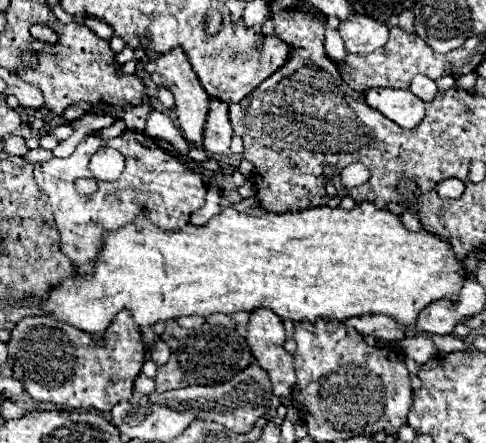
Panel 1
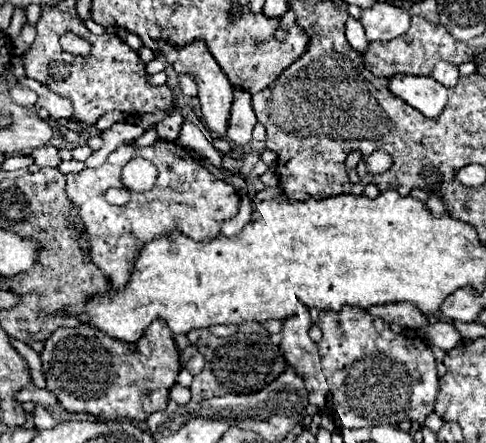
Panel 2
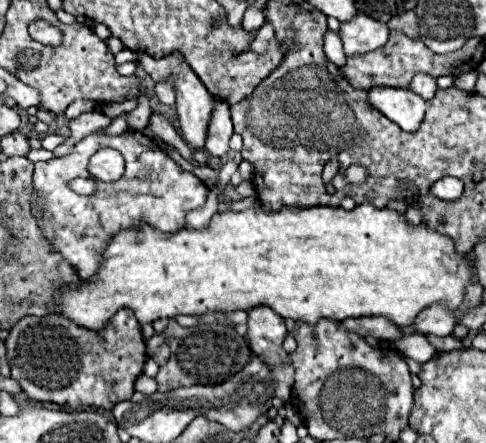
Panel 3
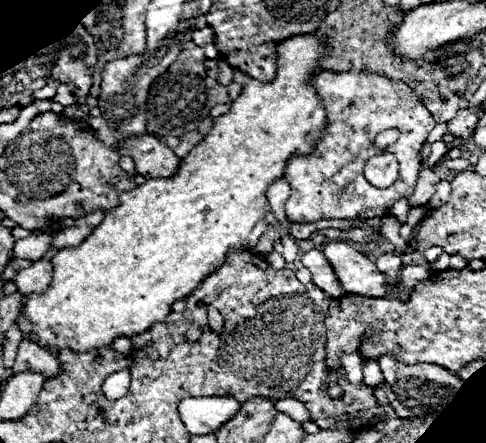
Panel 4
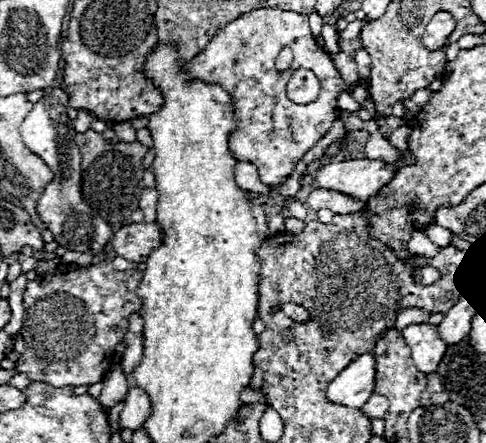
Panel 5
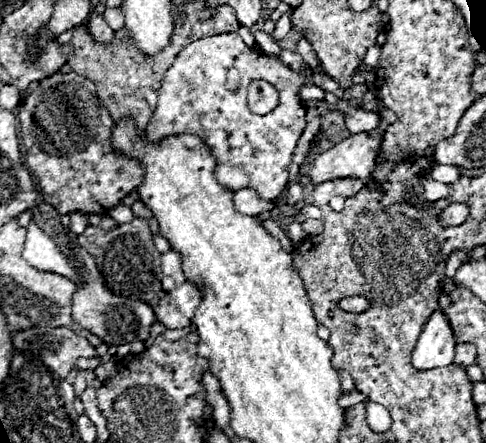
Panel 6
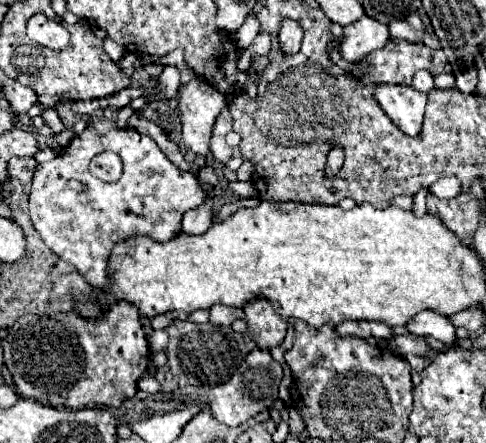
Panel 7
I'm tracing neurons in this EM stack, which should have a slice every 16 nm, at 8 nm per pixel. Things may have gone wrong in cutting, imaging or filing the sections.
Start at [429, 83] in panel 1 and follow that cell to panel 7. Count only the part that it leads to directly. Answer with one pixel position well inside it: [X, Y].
[424, 82]

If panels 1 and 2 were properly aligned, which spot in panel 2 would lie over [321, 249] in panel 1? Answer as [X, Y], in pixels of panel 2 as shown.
[345, 237]

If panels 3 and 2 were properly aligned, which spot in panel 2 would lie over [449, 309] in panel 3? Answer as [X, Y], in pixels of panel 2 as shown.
[474, 296]

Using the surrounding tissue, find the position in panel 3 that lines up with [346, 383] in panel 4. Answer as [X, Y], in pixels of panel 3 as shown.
[277, 33]

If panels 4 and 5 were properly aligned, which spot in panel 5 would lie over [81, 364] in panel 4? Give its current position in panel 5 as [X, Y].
[231, 437]

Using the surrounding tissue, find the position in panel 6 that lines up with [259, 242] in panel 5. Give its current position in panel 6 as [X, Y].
[288, 256]

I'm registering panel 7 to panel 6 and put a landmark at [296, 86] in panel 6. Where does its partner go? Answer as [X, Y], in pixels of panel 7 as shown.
[110, 130]

